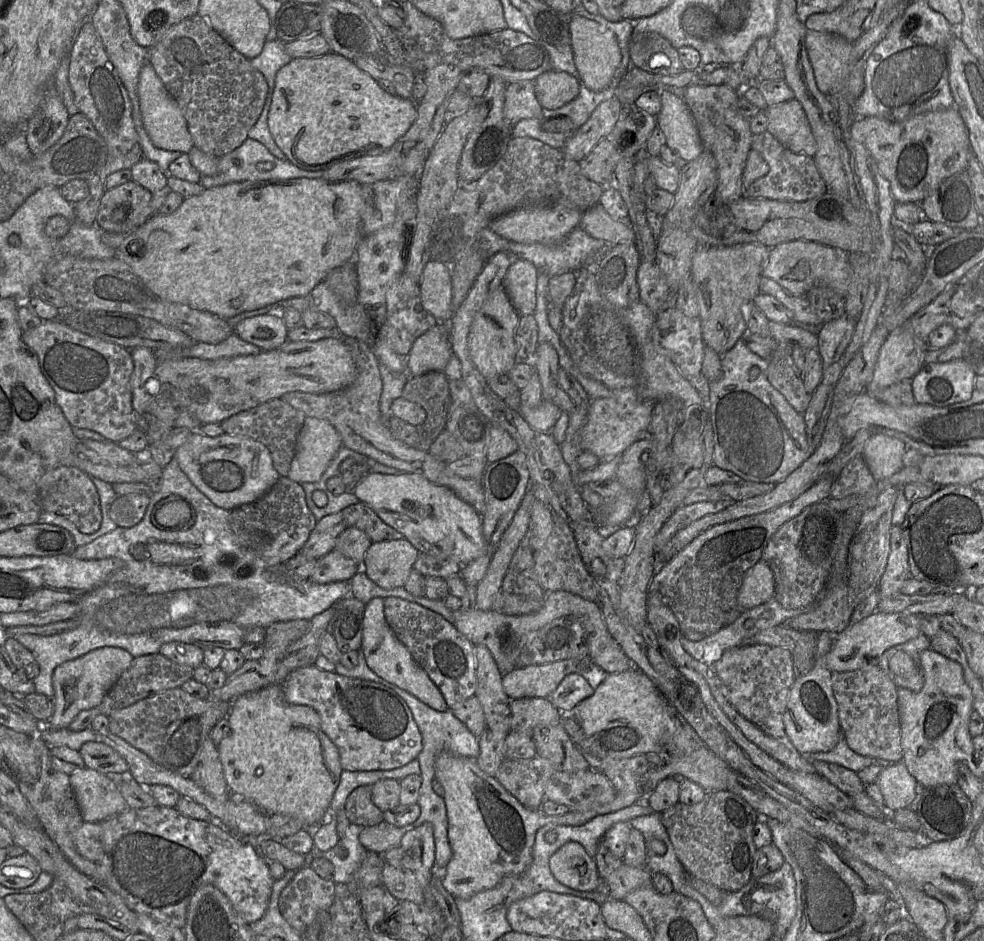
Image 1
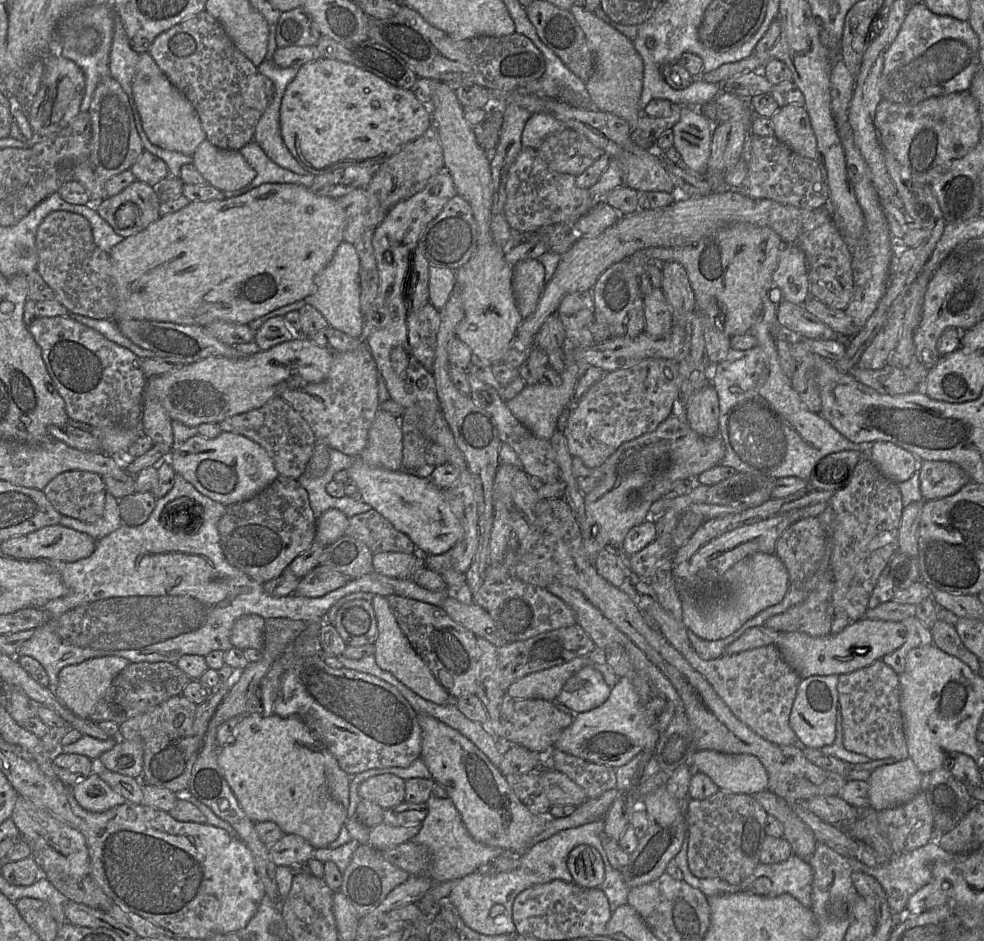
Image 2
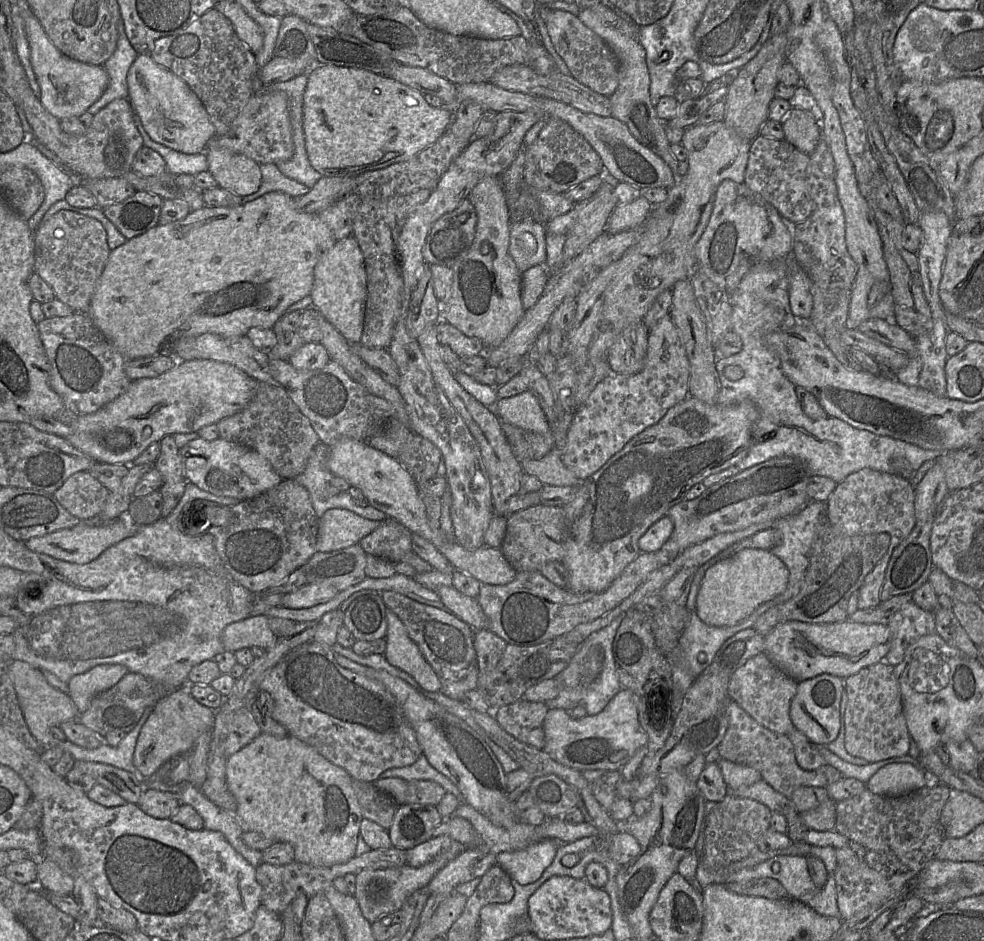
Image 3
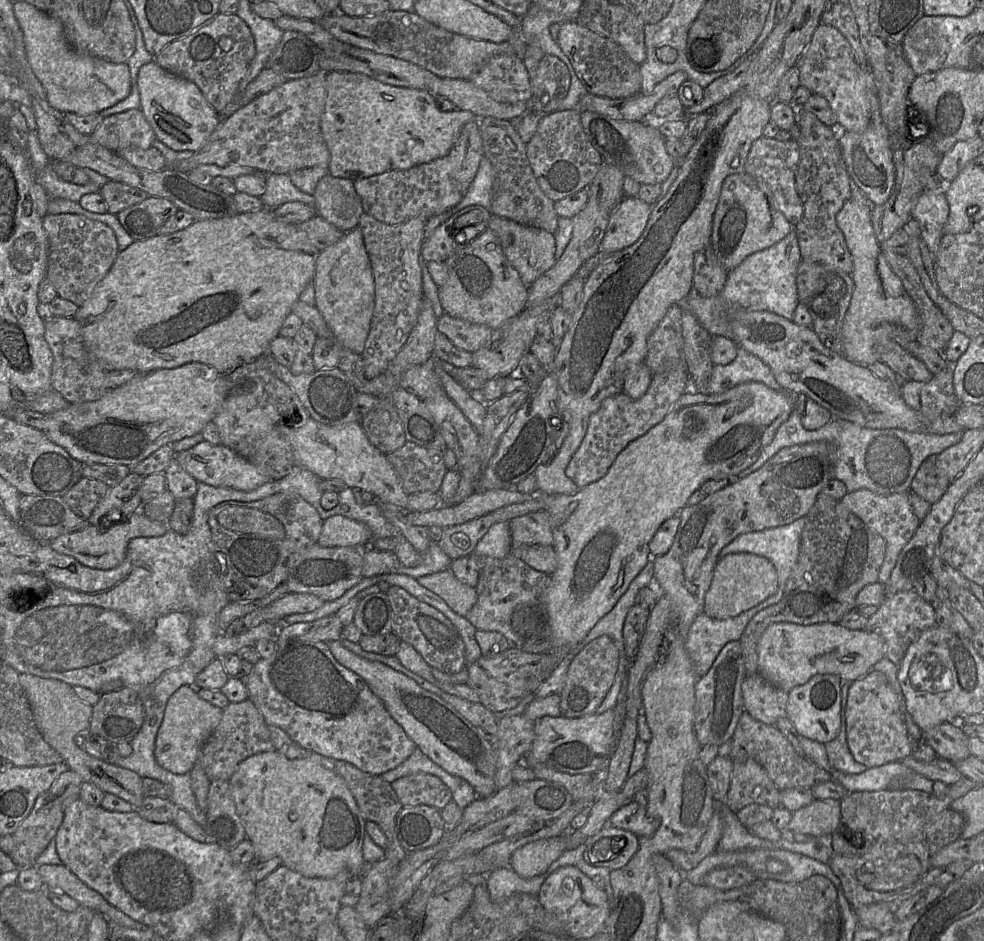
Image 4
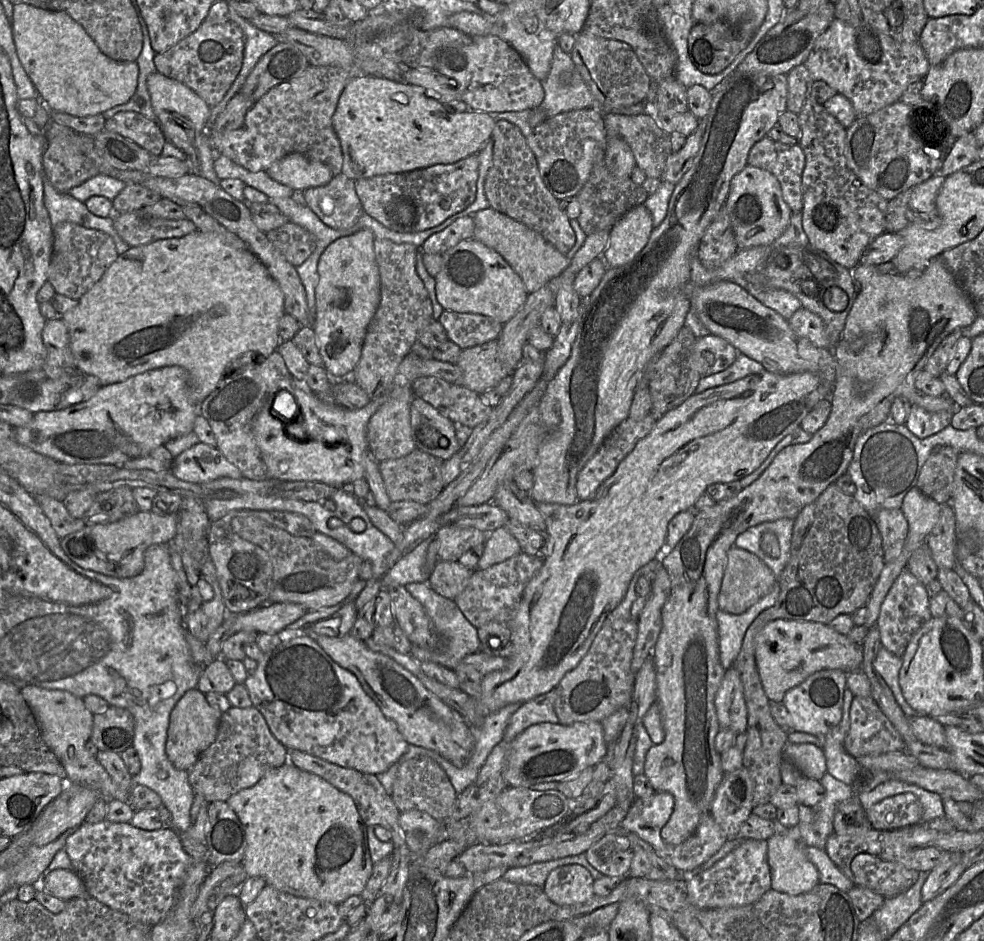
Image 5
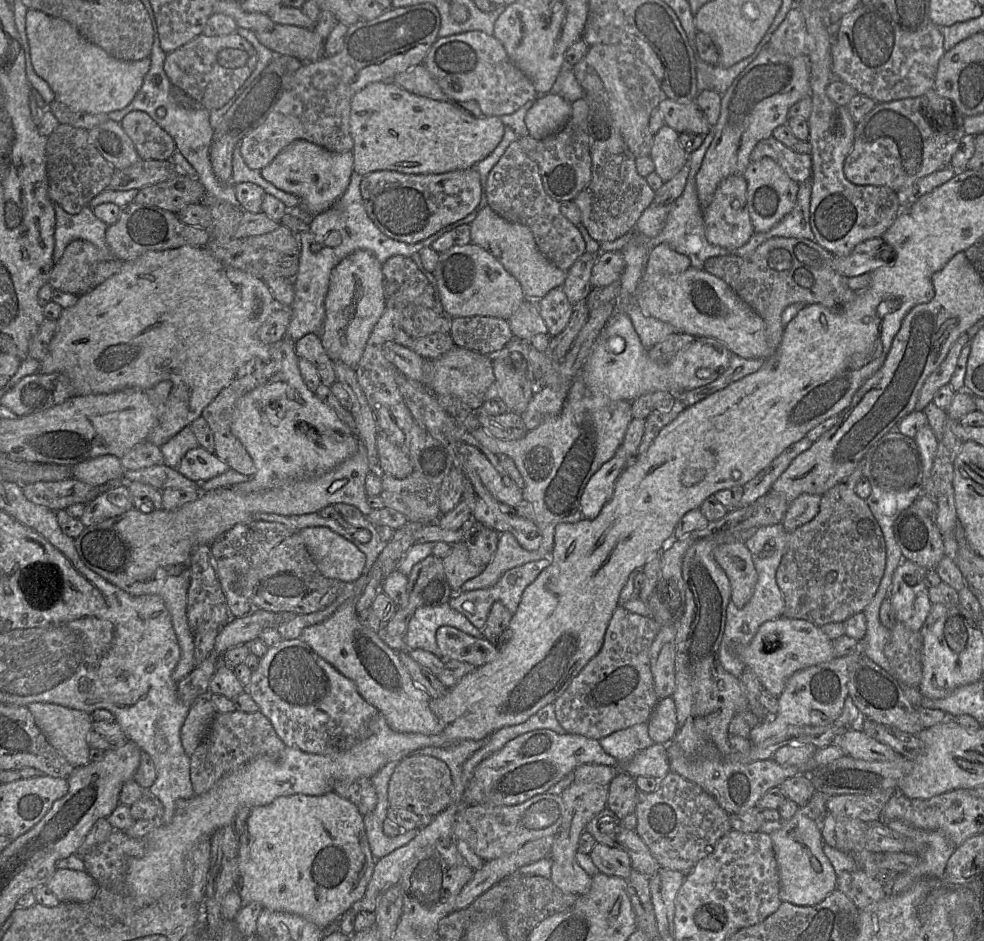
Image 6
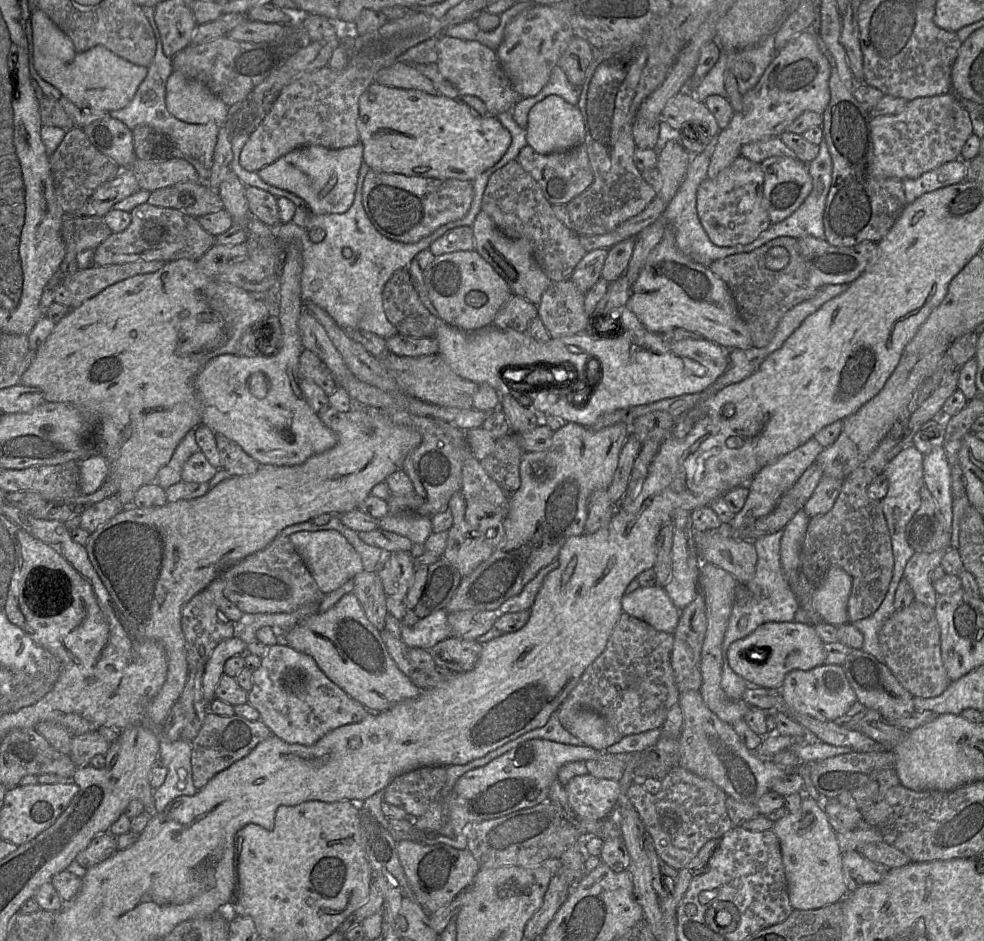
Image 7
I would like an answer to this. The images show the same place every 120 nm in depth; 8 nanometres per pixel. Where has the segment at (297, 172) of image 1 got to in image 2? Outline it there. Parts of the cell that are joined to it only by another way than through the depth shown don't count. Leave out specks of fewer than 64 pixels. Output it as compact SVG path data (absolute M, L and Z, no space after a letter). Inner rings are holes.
M254 140L243 146L239 151L255 170L256 176L244 188L235 191L224 191L227 197L240 195L265 183L299 184L310 188L316 177L311 173L304 175L296 174L279 166L266 155L264 150Z

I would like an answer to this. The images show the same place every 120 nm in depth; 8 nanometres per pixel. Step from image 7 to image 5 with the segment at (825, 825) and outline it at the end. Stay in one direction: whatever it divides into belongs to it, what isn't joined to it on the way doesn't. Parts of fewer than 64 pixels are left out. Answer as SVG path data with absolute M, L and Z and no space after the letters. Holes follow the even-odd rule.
M797 825L788 828L787 833L774 834L767 843L772 889L799 895L809 892L820 882L816 866L805 853Z

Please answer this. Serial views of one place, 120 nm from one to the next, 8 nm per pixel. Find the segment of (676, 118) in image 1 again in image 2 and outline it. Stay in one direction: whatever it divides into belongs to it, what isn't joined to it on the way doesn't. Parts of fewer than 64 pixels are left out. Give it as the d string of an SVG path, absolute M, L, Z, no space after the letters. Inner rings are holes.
M683 107L680 121L672 128L673 147L695 174L706 174L714 130L714 124L694 107Z

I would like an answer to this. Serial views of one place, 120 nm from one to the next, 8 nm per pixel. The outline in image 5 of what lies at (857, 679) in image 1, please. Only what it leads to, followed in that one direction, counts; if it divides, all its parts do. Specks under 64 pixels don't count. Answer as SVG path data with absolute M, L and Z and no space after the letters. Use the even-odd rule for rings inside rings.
M854 696L844 748L854 758L905 750L905 742L872 697Z

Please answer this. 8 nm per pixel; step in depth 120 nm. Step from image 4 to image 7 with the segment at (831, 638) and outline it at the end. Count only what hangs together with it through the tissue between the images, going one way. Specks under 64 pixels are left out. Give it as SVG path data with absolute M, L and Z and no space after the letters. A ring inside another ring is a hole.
M768 622L750 635L734 641L728 649L731 669L750 685L780 691L785 676L793 670L811 670L824 664L824 643L814 625L792 622Z

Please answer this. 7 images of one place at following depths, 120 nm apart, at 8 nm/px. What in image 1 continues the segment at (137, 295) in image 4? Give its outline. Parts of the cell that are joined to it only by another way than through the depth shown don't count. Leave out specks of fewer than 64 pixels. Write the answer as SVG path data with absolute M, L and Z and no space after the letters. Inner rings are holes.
M293 178L248 180L207 188L199 195L184 198L182 204L171 214L153 214L144 224L126 235L116 249L115 257L126 263L145 286L160 299L188 305L213 313L222 319L229 319L242 312L257 310L289 298L303 297L311 292L331 270L354 260L357 247L364 237L361 228L362 186L352 180L329 182L323 178Z

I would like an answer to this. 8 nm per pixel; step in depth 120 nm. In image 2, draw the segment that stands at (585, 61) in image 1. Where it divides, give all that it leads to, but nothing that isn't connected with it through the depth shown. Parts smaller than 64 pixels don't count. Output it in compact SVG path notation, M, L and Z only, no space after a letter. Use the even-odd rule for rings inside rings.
M573 4L569 11L583 30L595 59L594 72L585 82L591 104L598 110L624 119L631 131L644 114L639 103L643 89L644 65L634 42L583 6Z

